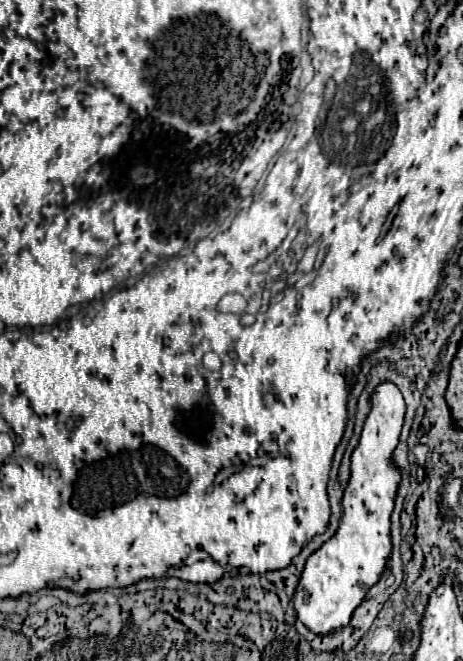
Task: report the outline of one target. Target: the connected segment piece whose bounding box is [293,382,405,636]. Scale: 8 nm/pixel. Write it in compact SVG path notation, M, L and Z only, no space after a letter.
M385 382L371 398L373 408L365 420L359 446L351 456L351 478L343 496L343 518L337 534L309 556L295 590L297 618L319 636L329 636L351 622L353 612L365 602L367 588L379 582L391 558L391 514L395 508L401 468L393 460L399 444L405 402L397 386Z

